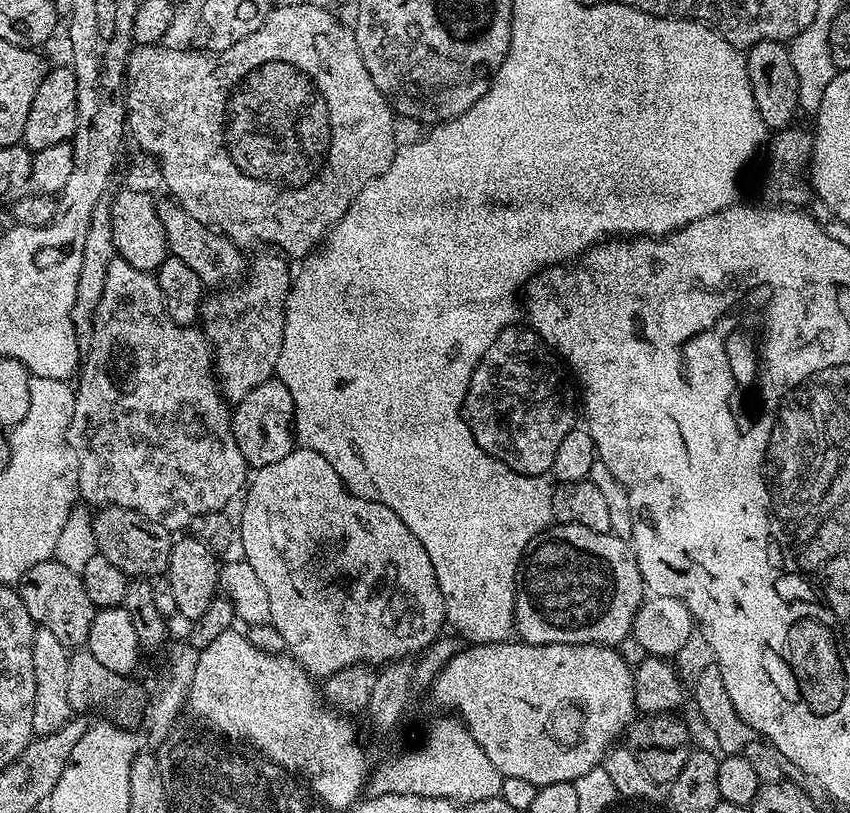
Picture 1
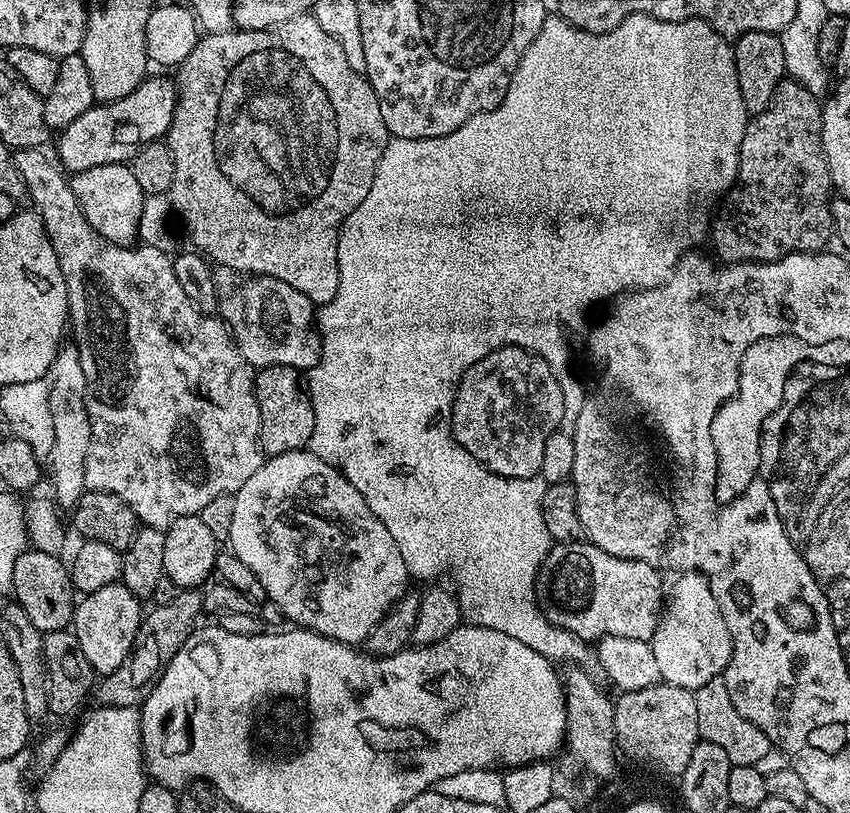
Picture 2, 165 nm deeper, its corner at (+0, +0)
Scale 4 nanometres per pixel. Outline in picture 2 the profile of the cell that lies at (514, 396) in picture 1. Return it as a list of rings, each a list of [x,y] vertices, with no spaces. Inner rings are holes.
[[[499,348],[470,366],[460,380],[452,403],[452,436],[494,474],[531,481],[539,477],[546,438],[563,425],[564,415],[558,373],[535,352]]]

